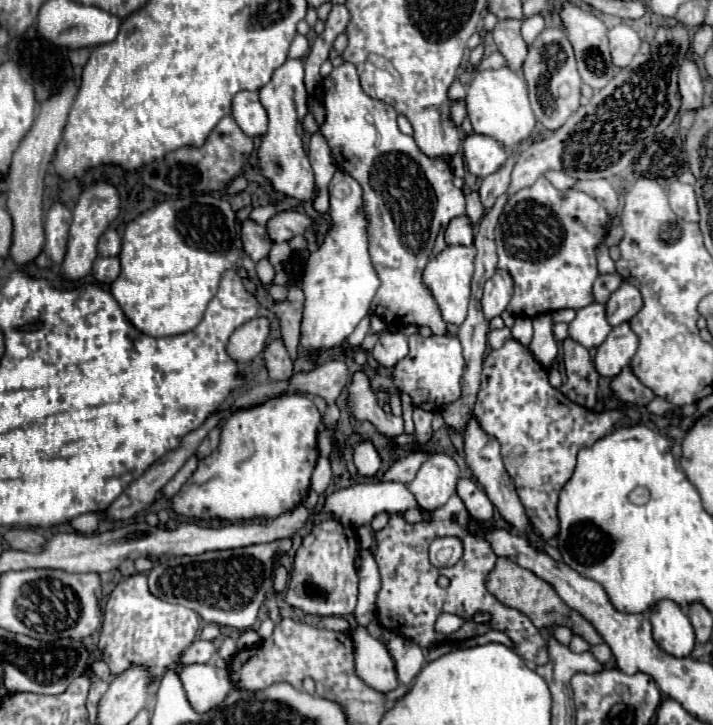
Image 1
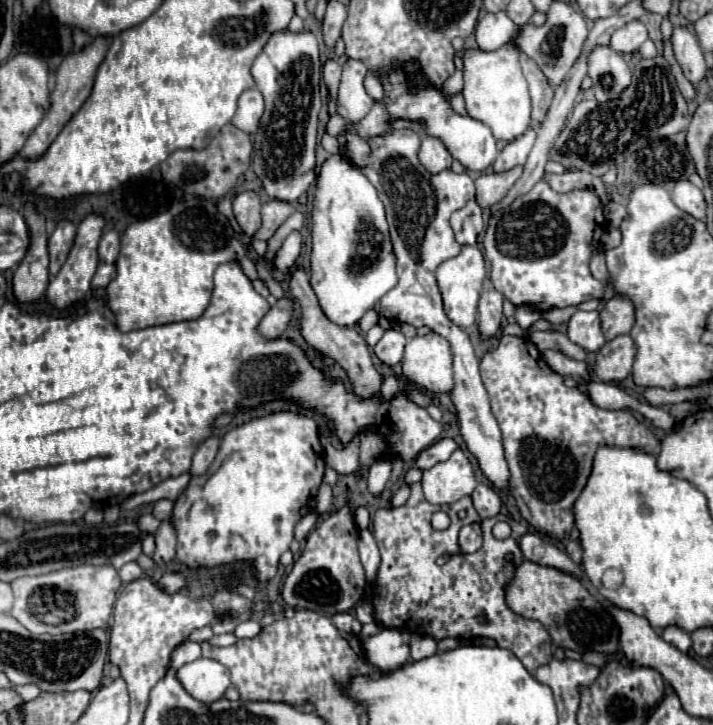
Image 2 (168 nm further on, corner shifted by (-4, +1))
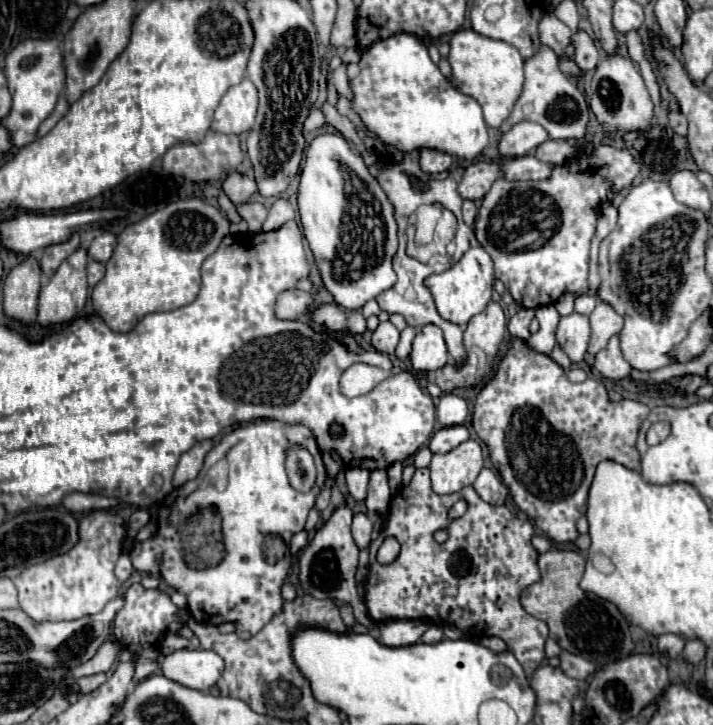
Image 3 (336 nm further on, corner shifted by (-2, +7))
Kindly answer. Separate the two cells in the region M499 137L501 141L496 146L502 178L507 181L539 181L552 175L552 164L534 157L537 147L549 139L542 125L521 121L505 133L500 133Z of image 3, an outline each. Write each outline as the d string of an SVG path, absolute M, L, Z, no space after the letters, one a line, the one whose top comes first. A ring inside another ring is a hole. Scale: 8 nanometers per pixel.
M521 121L499 137L501 141L496 143L499 159L511 159L534 154L537 147L549 139L549 134L539 123Z
M534 154L522 155L519 158L499 159L502 178L507 181L539 181L552 175L552 164L539 161Z

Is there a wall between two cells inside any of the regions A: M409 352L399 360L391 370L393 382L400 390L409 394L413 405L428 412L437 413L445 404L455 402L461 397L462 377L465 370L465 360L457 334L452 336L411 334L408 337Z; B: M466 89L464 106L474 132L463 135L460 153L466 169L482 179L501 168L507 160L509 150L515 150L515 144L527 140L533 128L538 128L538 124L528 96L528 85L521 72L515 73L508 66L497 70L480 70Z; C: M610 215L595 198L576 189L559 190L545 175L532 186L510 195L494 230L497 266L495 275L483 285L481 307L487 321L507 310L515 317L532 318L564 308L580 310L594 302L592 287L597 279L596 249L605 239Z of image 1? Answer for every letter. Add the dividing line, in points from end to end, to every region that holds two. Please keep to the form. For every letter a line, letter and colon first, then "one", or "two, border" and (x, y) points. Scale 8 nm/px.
A: one
B: two, border (474, 132), (484, 133), (493, 137), (508, 150)
C: two, border (496, 269), (503, 270), (512, 280), (511, 294), (506, 304), (506, 309)

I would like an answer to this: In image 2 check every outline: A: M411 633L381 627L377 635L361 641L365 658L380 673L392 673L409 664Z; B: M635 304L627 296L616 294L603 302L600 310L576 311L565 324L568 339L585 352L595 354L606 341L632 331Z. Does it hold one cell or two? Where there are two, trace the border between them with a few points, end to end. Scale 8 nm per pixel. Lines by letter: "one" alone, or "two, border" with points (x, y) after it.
A: one
B: two, border (600, 310), (600, 329), (606, 340)

